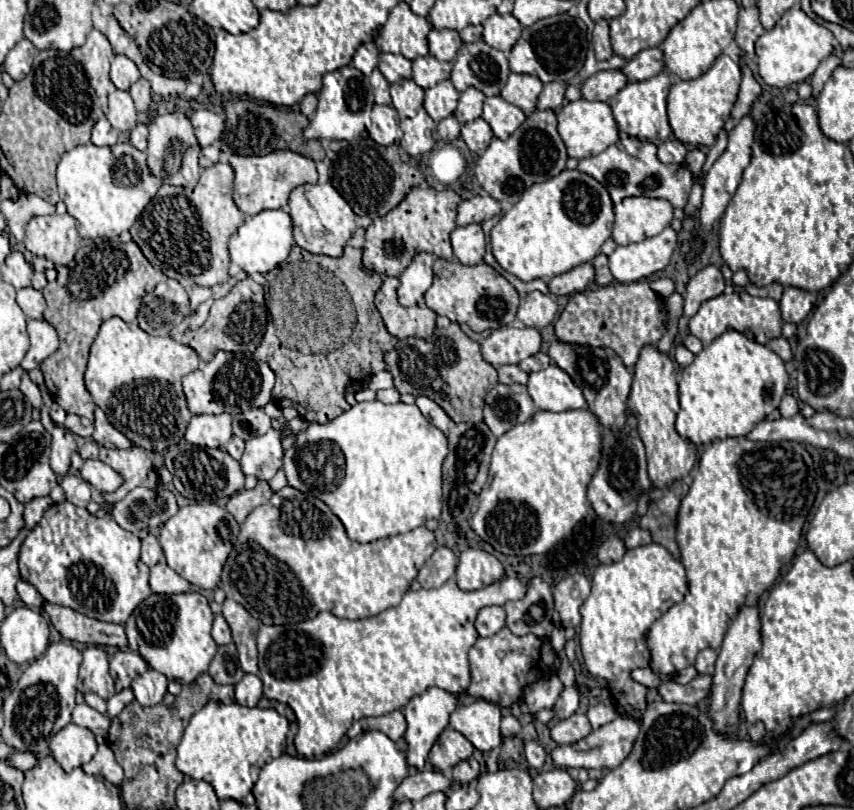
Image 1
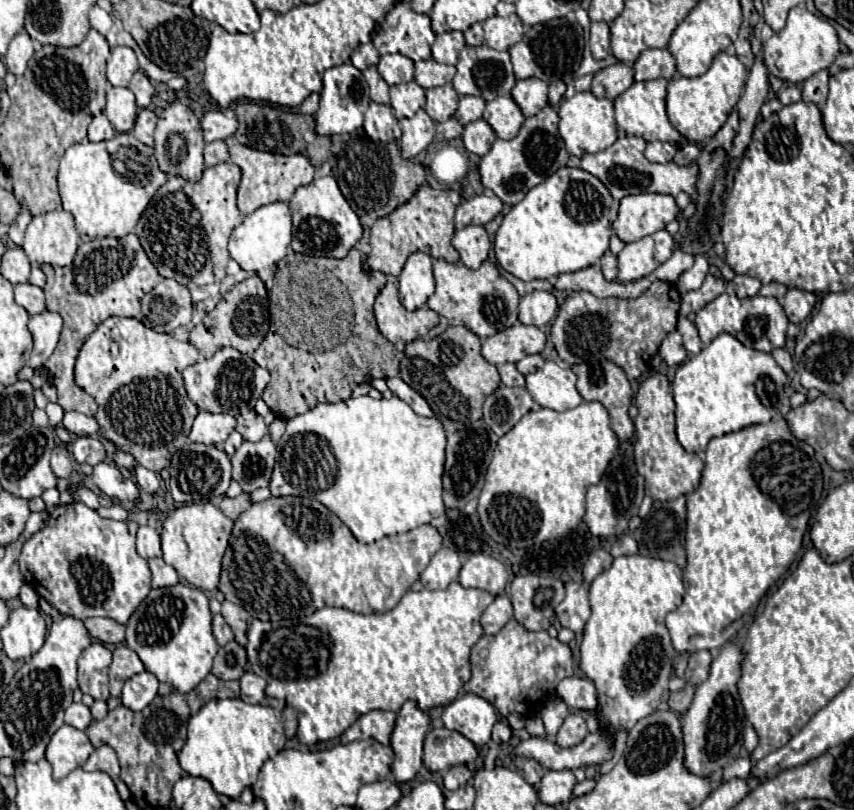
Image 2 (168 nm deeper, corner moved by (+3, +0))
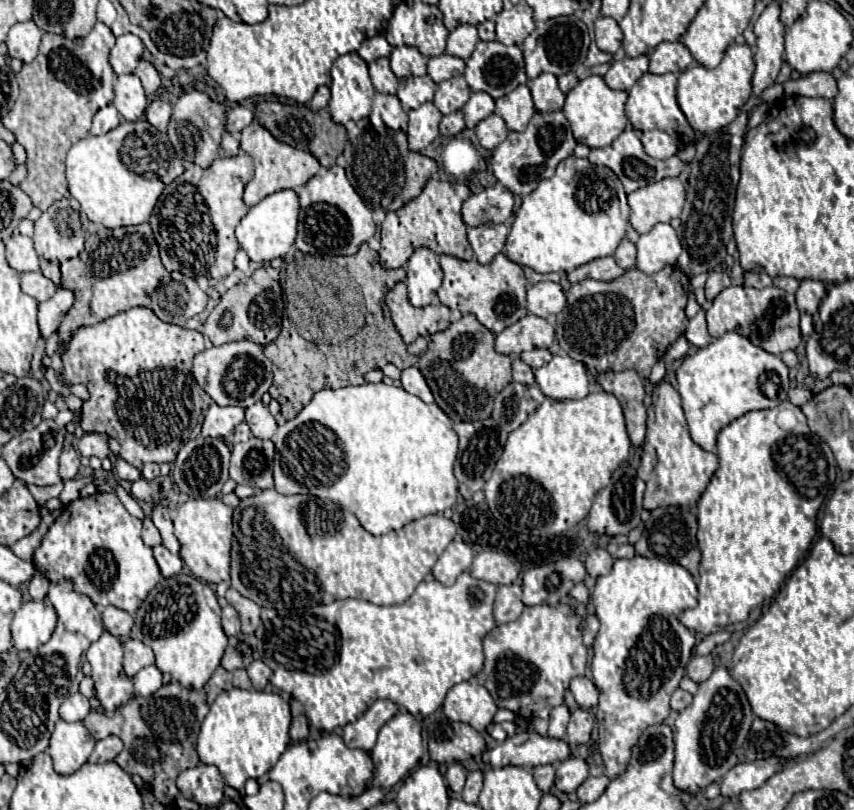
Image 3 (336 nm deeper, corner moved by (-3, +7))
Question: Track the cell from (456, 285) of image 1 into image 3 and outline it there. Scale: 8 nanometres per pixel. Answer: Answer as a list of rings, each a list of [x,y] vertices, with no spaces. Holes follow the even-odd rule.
[[[499,253],[489,265],[481,265],[479,261],[461,261],[451,255],[441,255],[439,261],[445,277],[437,295],[441,303],[449,309],[473,313],[479,319],[479,323],[483,323],[495,335],[527,315],[525,273],[521,265],[509,261],[503,253]]]

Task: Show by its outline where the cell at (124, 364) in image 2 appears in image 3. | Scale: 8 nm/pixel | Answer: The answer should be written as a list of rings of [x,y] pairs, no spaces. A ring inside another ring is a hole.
[[[133,307],[133,309],[129,309],[129,311],[123,311],[123,313],[119,313],[119,315],[115,315],[115,317],[109,317],[109,319],[105,319],[105,321],[101,321],[101,323],[97,323],[97,325],[89,325],[89,327],[79,327],[79,329],[77,329],[77,331],[73,331],[73,335],[71,335],[71,339],[69,339],[69,341],[67,341],[67,343],[65,343],[65,353],[63,353],[63,355],[61,355],[61,359],[63,359],[63,373],[65,373],[65,377],[67,377],[67,379],[69,379],[69,381],[71,381],[71,383],[83,383],[83,385],[85,385],[85,387],[87,387],[87,389],[89,389],[89,399],[87,399],[87,401],[83,401],[83,413],[81,413],[81,429],[83,429],[83,431],[101,431],[101,433],[107,433],[107,435],[111,435],[111,437],[113,437],[113,439],[117,439],[117,441],[119,441],[119,443],[121,443],[121,451],[119,451],[119,457],[123,457],[123,459],[125,459],[125,461],[127,461],[127,463],[131,463],[131,465],[135,465],[135,467],[137,467],[137,469],[141,469],[141,467],[143,467],[143,465],[145,465],[145,463],[151,463],[151,461],[153,461],[153,463],[171,463],[171,461],[175,461],[175,455],[177,455],[177,453],[179,453],[179,449],[181,449],[181,447],[183,447],[183,443],[185,443],[185,441],[187,441],[187,439],[189,439],[189,437],[195,437],[195,429],[197,429],[197,427],[199,427],[199,423],[201,423],[201,421],[203,421],[203,415],[205,415],[205,411],[207,411],[207,407],[209,407],[209,405],[211,405],[211,397],[209,397],[209,395],[207,395],[207,393],[205,393],[205,391],[203,391],[203,389],[201,389],[201,387],[199,387],[199,385],[195,385],[195,379],[193,379],[193,375],[191,375],[191,363],[193,363],[193,357],[195,357],[195,355],[197,355],[197,353],[201,353],[201,351],[203,351],[203,349],[205,349],[205,337],[203,337],[203,335],[201,335],[201,333],[199,333],[199,331],[191,331],[191,329],[185,329],[185,327],[179,327],[179,325],[171,325],[171,323],[163,323],[163,321],[161,321],[161,319],[159,319],[159,317],[157,317],[157,315],[155,315],[155,313],[153,313],[153,311],[151,311],[151,309],[149,309],[149,307]],[[191,401],[193,401],[193,427],[195,427],[195,429],[193,429],[193,435],[191,435]]]

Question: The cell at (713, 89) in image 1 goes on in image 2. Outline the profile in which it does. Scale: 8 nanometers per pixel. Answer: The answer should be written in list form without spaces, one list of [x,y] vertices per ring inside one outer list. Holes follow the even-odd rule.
[[[719,52],[713,58],[711,68],[703,76],[697,76],[697,78],[679,76],[669,82],[666,95],[666,111],[669,122],[689,142],[701,144],[701,142],[709,140],[725,124],[729,112],[739,102],[745,80],[747,80],[747,68],[743,66],[743,62],[737,56]]]

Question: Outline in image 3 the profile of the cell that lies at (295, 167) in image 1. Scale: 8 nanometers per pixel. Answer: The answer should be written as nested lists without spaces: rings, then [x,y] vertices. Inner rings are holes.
[[[255,121],[241,131],[241,149],[255,163],[255,175],[247,183],[245,197],[243,197],[243,201],[245,201],[247,207],[257,205],[261,199],[265,199],[267,195],[271,195],[275,191],[281,191],[281,189],[297,189],[297,187],[305,185],[319,171],[319,167],[321,167],[319,161],[311,153],[301,151],[301,149],[295,149],[295,147],[289,147],[287,143],[277,141],[263,125],[259,125]]]

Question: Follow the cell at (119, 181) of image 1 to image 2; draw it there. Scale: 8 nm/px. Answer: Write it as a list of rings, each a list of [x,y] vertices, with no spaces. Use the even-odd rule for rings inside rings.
[[[119,134],[119,160],[113,160],[113,158],[117,158],[117,156],[113,156],[109,152],[107,142],[89,142],[89,140],[73,144],[61,158],[59,194],[63,200],[63,208],[73,214],[79,234],[85,234],[89,238],[99,238],[99,236],[121,238],[121,236],[133,232],[133,228],[139,222],[149,200],[159,190],[159,186],[163,186],[167,180],[167,176],[157,166],[153,148],[137,142],[131,134]]]

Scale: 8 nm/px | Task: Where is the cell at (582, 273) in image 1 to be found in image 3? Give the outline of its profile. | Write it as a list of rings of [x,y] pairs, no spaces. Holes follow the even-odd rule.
[[[601,257],[601,259],[593,259],[577,269],[573,269],[571,273],[567,273],[571,283],[583,281],[583,279],[597,279],[597,281],[613,281],[617,277],[621,277],[625,273],[625,269],[621,269],[613,257]]]

